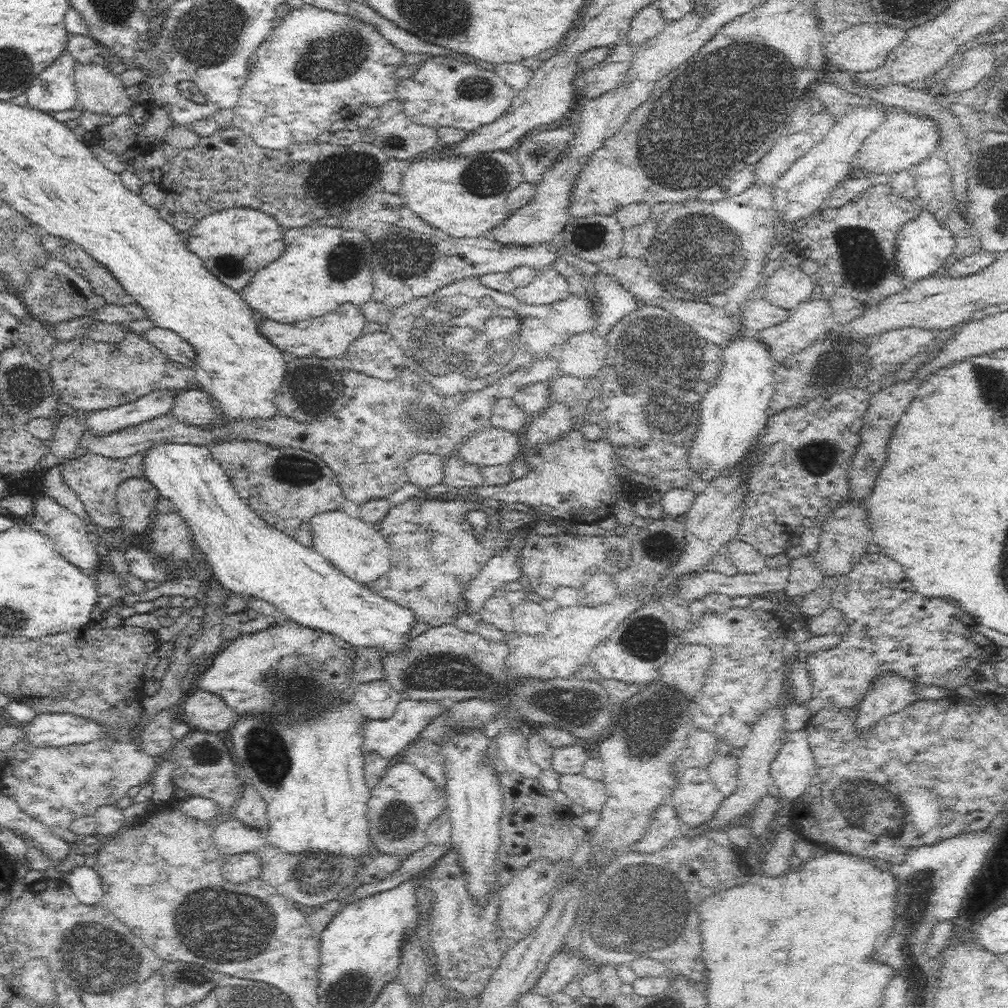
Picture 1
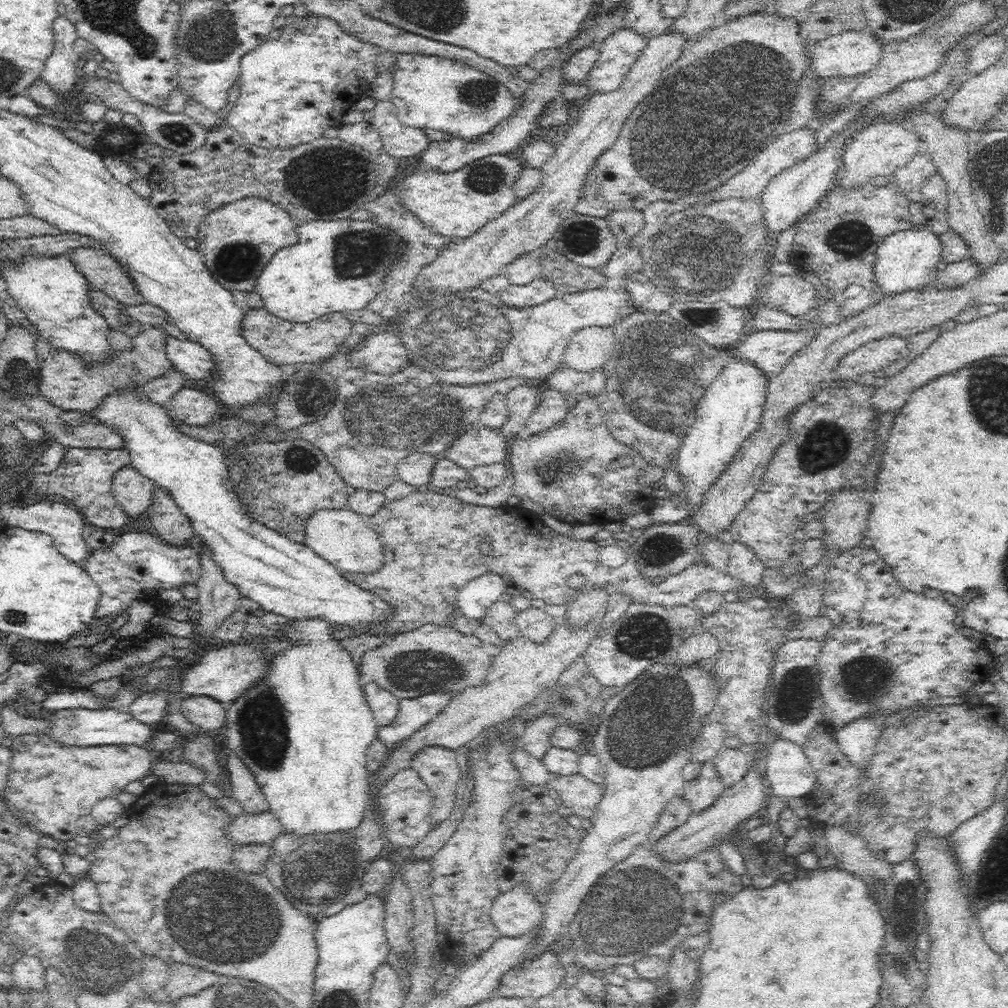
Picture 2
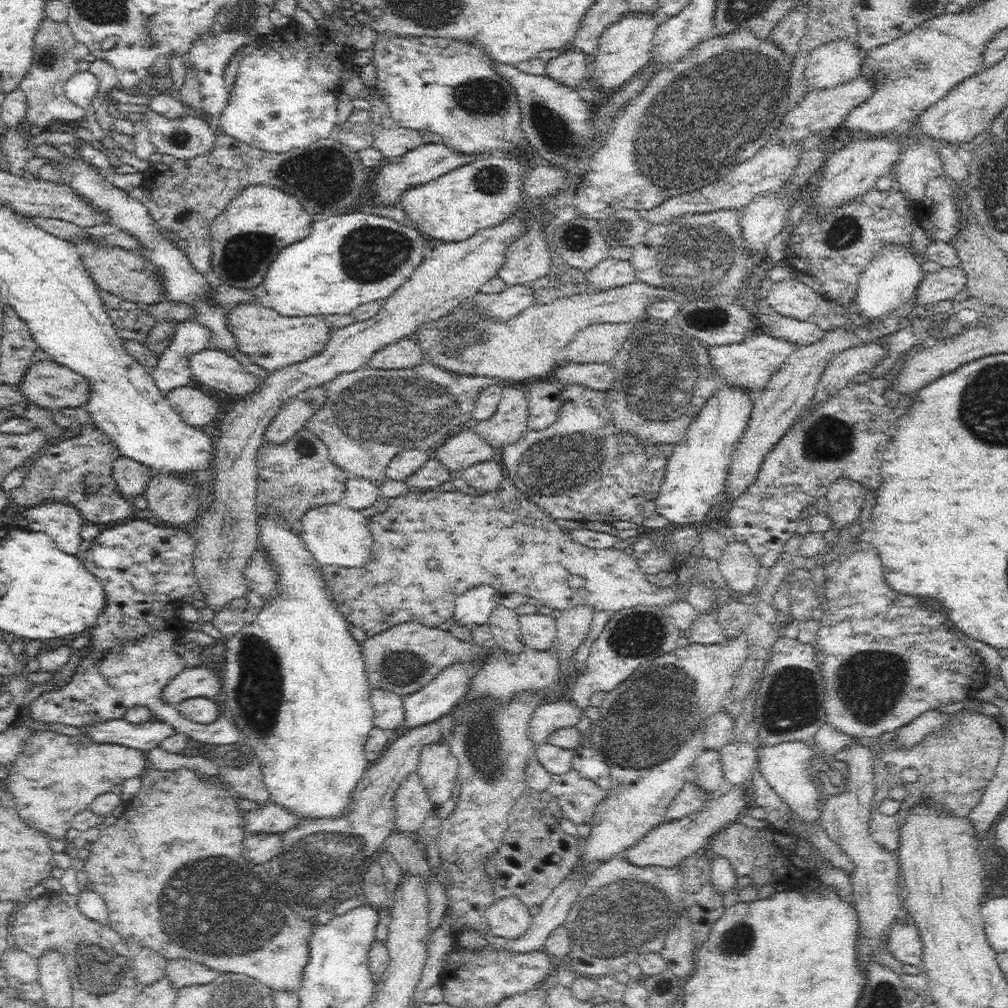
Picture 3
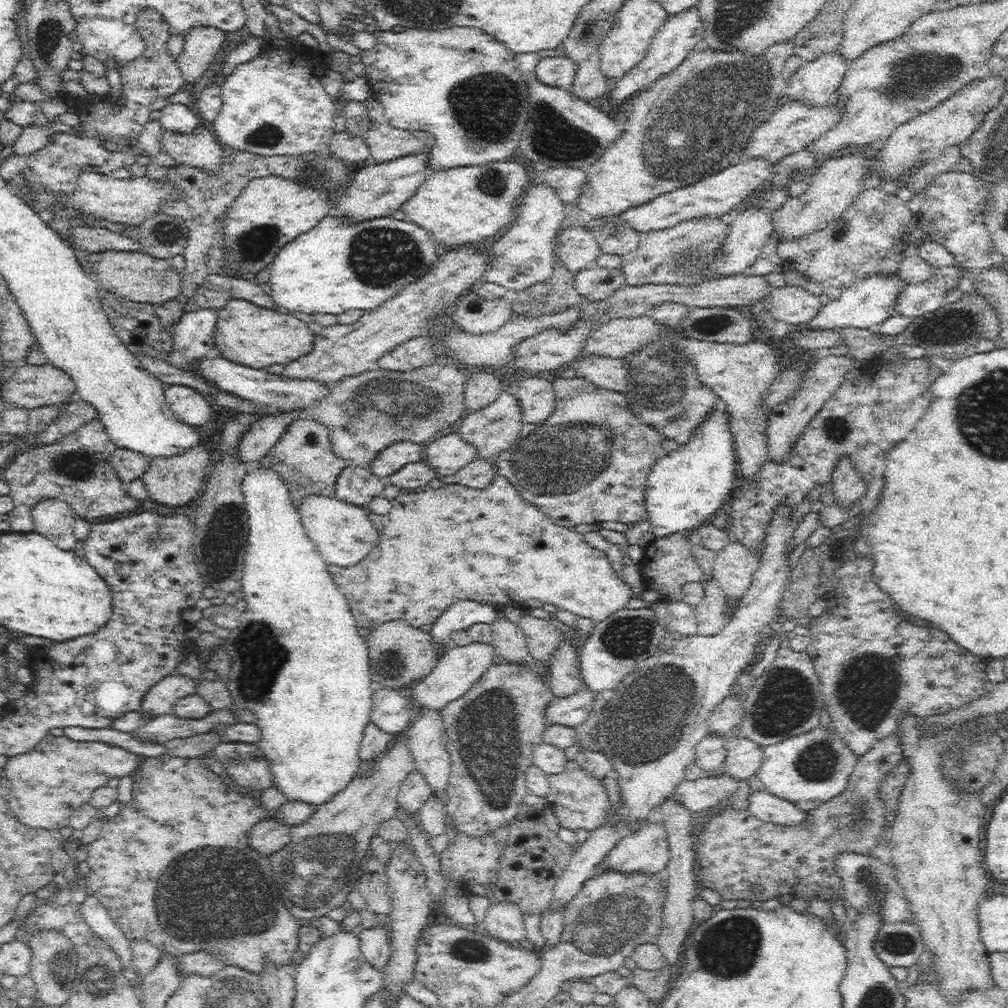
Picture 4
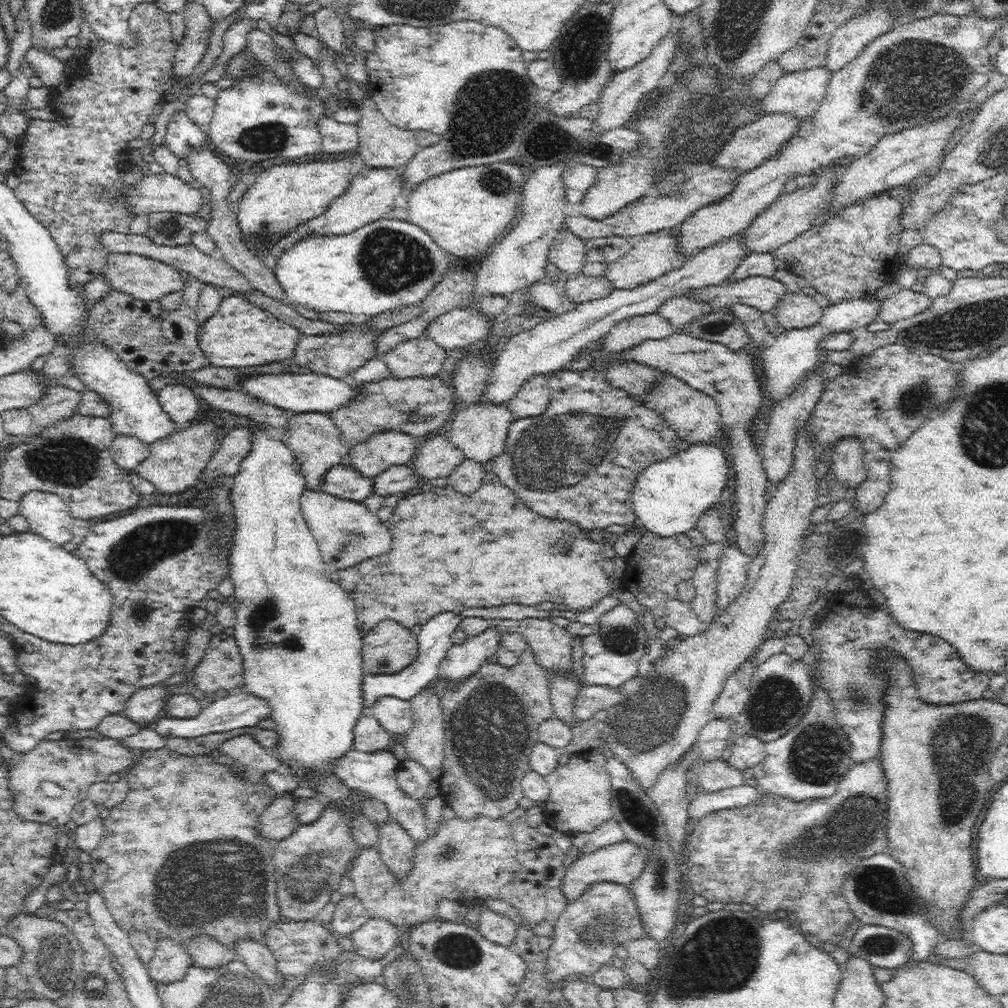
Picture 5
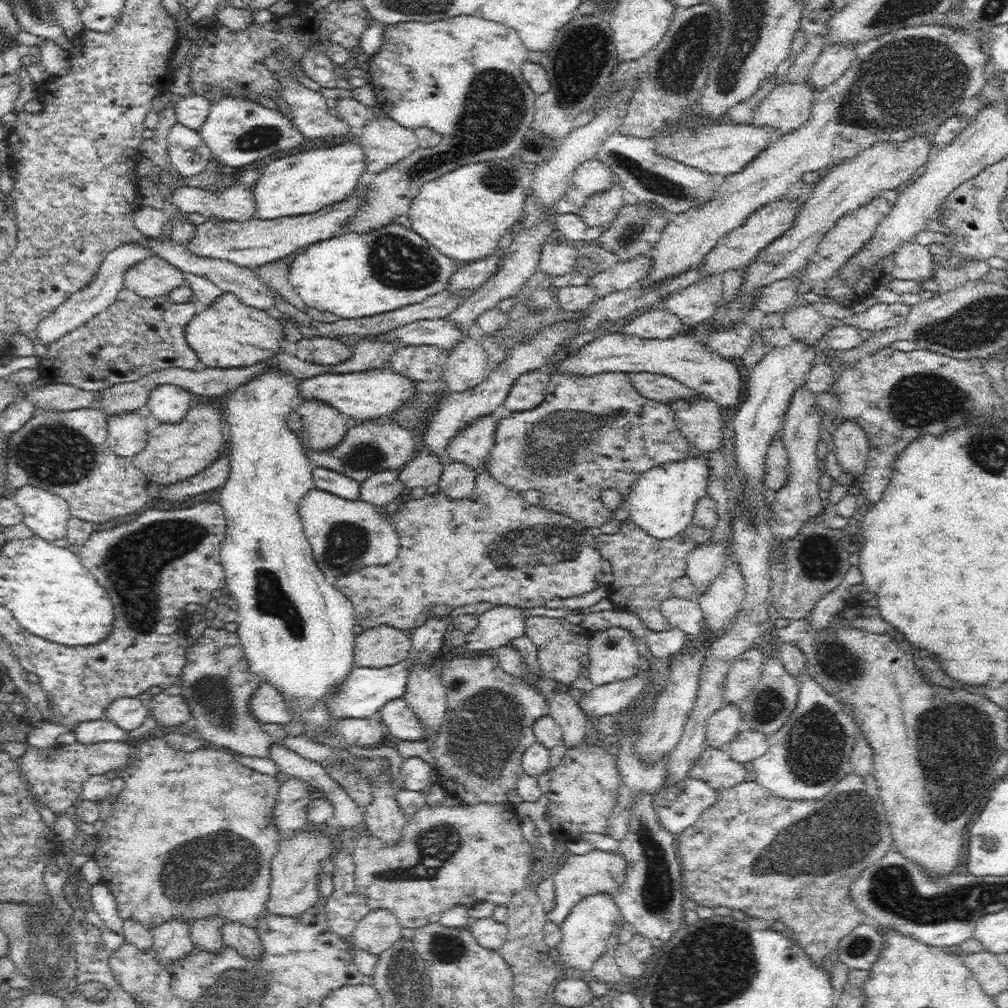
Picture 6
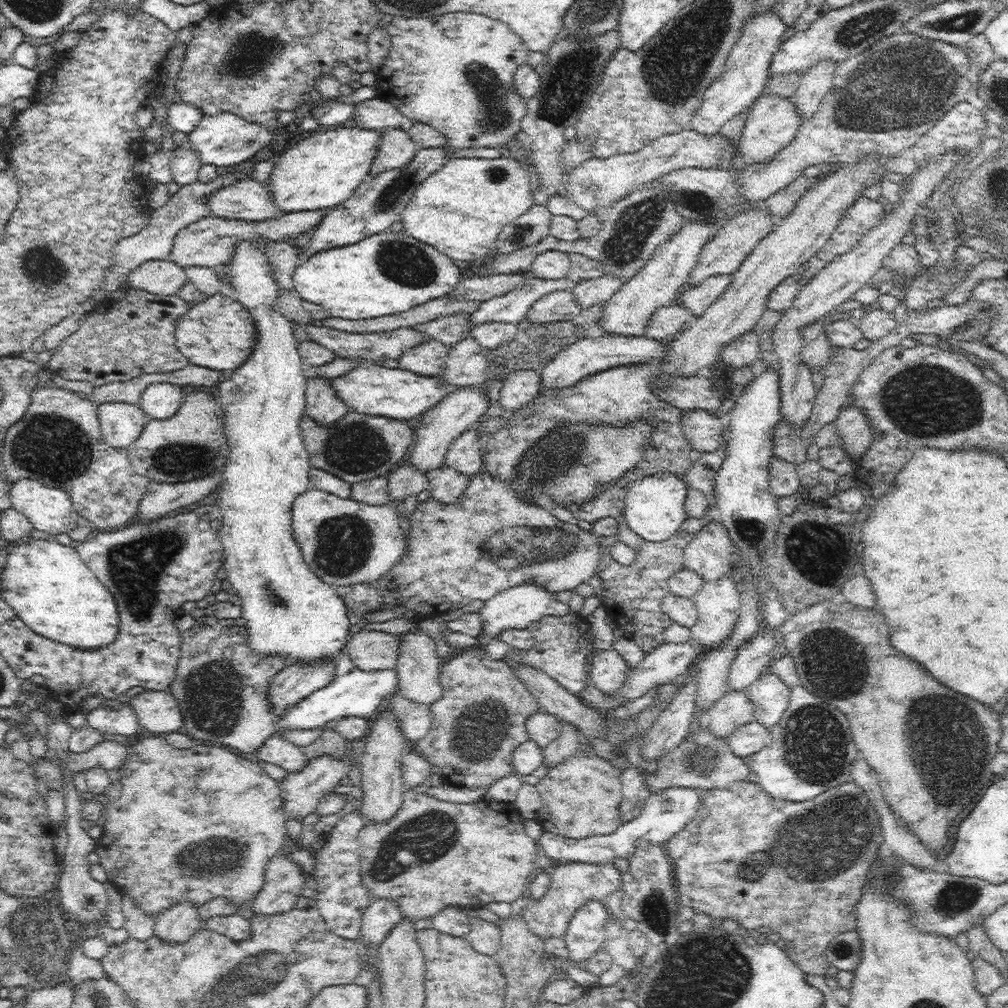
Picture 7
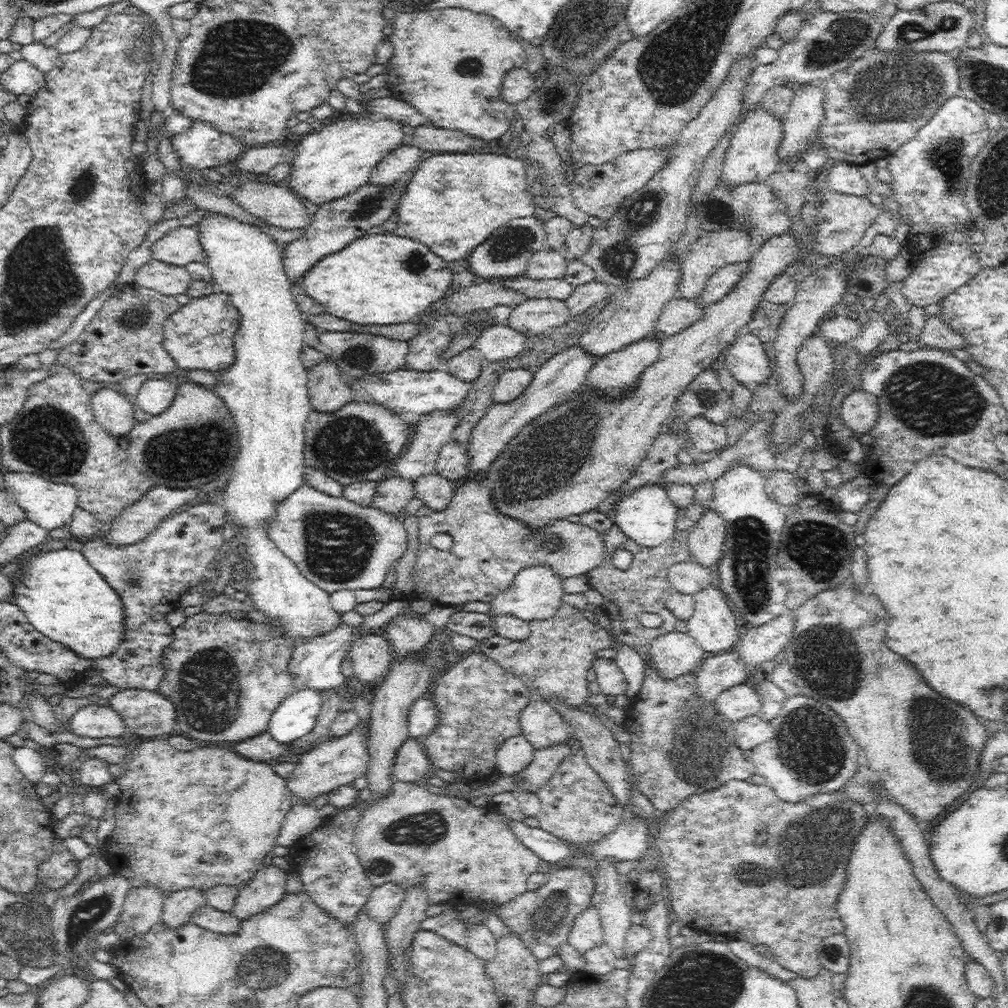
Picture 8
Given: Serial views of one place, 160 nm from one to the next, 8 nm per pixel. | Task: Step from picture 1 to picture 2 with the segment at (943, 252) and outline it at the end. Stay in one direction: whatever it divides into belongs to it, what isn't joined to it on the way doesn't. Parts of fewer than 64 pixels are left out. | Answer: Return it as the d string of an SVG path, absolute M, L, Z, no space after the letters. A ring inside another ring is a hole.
M928 226L916 230L901 230L887 236L876 250L874 260L874 281L882 289L884 296L892 296L907 290L920 290L932 284L937 274L936 268L942 254L939 236L928 230Z

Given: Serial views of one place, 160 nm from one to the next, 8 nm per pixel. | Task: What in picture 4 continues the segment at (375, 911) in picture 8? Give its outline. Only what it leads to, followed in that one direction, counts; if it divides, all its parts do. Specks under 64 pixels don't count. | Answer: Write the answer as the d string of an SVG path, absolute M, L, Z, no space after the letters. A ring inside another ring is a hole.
M388 926L363 929L360 934L360 951L364 958L376 969L382 970L391 957L391 940Z

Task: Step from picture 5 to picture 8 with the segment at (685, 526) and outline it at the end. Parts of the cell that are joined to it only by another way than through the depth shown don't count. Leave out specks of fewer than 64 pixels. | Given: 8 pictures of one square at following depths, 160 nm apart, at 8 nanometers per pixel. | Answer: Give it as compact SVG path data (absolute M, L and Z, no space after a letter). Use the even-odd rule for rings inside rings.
M648 483L623 496L615 505L615 511L611 516L619 530L640 546L657 547L676 538L678 533L675 524L678 517L677 509L668 497L666 485L661 483Z

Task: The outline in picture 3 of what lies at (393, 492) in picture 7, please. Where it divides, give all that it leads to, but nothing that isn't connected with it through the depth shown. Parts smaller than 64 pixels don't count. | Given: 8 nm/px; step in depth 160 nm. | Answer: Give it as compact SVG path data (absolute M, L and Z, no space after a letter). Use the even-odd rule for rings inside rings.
M466 426L452 433L442 446L432 451L432 457L450 471L462 471L484 460L499 459L499 451L480 437L474 428Z

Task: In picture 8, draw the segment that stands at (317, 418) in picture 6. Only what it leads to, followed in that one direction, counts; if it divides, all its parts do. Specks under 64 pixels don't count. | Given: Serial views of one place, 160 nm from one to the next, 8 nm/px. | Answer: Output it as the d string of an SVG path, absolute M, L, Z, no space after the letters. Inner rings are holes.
M329 358L307 369L307 389L312 408L326 413L340 410L354 394L349 378Z

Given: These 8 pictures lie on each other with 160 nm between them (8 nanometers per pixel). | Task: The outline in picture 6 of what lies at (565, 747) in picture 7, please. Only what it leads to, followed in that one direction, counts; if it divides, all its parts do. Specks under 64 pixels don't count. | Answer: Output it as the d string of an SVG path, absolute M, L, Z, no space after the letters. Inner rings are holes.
M566 687L554 691L547 699L549 715L561 726L562 744L569 747L583 745L587 733L588 716L568 693Z

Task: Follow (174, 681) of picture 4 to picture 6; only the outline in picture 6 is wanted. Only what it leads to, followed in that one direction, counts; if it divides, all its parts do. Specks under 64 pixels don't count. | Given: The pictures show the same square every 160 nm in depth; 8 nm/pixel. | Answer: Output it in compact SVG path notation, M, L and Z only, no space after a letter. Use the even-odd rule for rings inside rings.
M124 697L108 704L103 718L114 721L122 730L130 732L142 726L147 716L148 706L144 705L144 702L136 697Z

